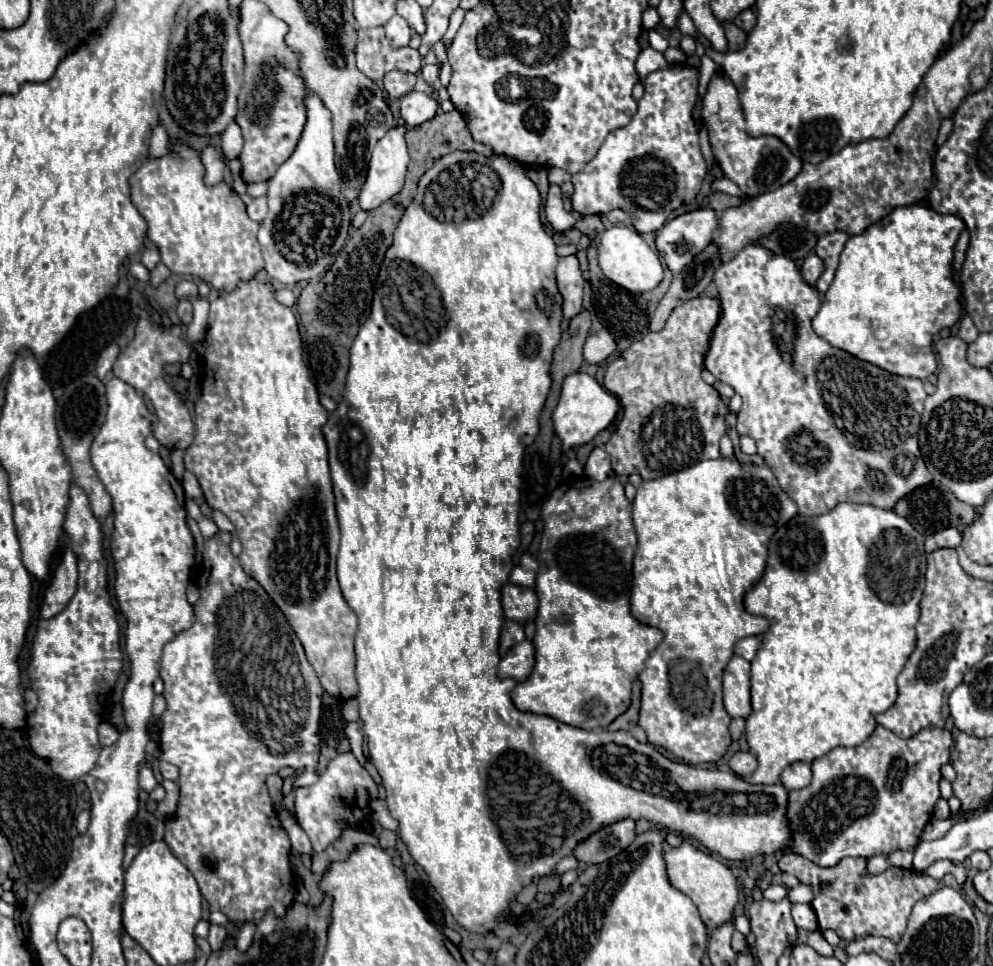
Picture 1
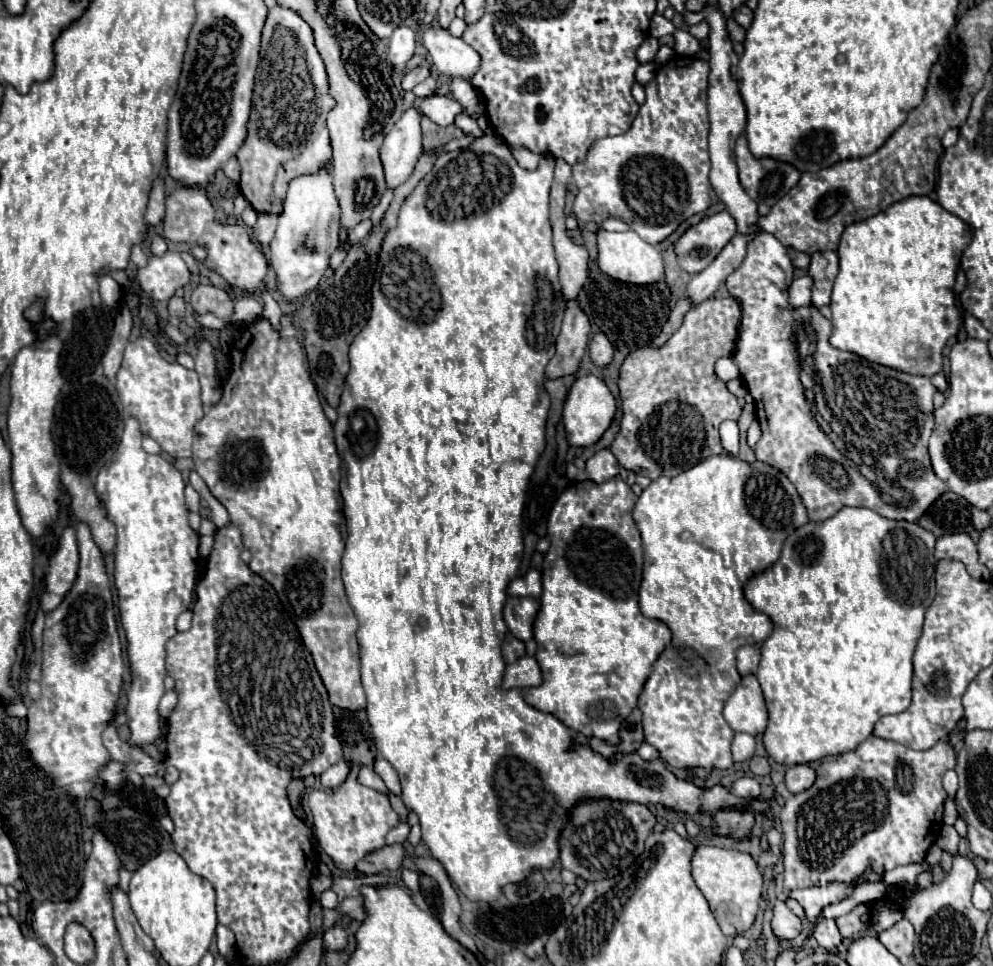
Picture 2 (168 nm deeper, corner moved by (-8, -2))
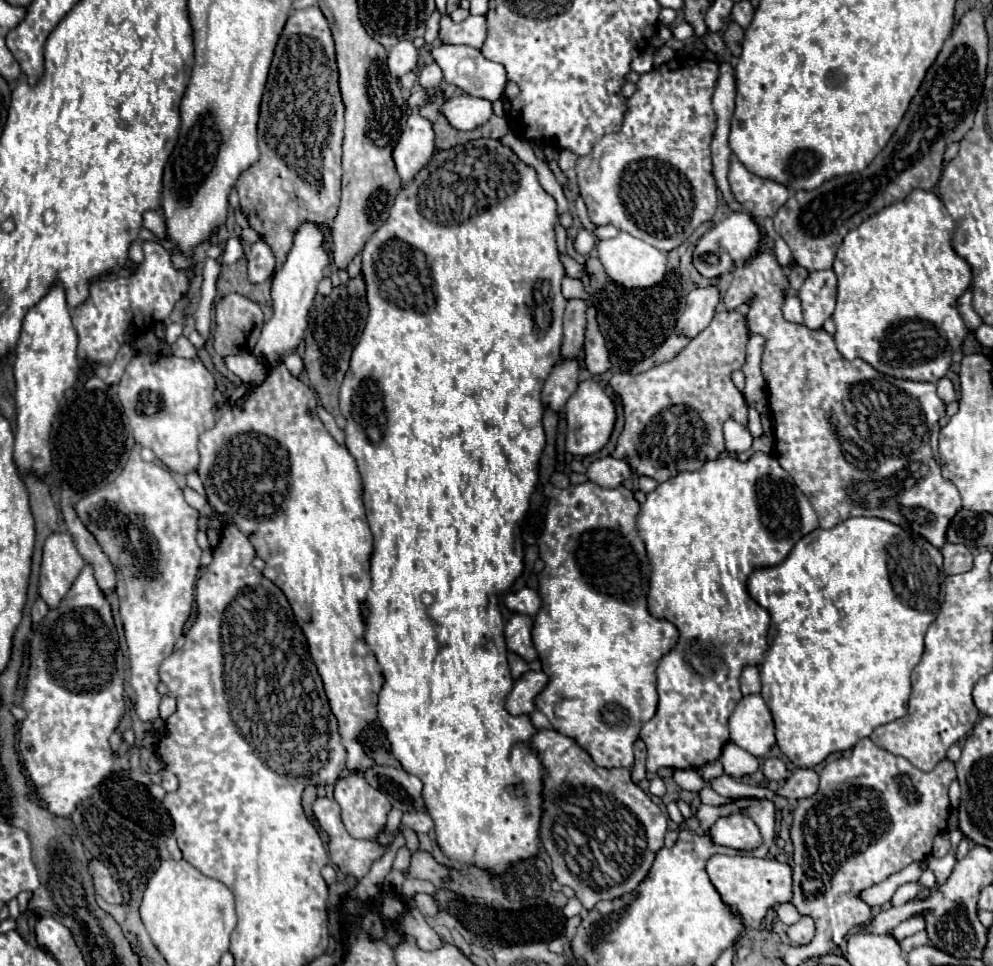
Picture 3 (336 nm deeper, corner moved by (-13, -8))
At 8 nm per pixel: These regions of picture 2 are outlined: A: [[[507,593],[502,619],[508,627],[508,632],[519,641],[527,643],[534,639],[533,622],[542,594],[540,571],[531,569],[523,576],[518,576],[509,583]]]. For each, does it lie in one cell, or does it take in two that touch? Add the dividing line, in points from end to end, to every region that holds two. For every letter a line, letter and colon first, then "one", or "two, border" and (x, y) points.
A: two, border (508, 596), (532, 597), (538, 601)

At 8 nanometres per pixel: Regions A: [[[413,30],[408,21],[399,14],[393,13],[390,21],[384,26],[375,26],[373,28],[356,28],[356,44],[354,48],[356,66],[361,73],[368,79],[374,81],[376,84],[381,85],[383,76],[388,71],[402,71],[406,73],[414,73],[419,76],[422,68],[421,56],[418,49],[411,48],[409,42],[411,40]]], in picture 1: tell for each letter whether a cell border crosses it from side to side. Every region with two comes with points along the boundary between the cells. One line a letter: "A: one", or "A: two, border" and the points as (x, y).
A: two, border (384, 26), (385, 36), (393, 45), (396, 47), (408, 45)

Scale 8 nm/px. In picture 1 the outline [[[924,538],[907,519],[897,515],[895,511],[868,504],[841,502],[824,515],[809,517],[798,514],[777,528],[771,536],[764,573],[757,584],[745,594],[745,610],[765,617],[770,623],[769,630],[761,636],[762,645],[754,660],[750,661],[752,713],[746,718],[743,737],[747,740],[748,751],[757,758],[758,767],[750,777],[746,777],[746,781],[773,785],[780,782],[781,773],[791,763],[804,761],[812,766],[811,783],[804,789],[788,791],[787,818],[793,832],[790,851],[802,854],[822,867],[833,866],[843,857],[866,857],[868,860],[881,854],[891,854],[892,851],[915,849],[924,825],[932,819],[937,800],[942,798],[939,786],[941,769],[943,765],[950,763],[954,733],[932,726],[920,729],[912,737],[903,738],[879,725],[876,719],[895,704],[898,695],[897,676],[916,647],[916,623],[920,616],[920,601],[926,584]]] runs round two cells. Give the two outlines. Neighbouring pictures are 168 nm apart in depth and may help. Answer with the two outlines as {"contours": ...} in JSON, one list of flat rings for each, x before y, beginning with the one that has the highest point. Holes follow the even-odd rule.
{"contours":[[[848,502,839,503,824,515,809,517,798,514,777,528,775,534,771,536,764,573,744,598,747,612,765,617,770,623,769,630,761,636,762,645,754,660,750,661,752,713,746,718,743,737,747,740,748,751,757,758,758,767,750,777,746,777,746,781,773,785,780,782,781,773,791,763,804,761,810,764,835,747,861,745,875,731,878,724,877,716,895,704,898,695,897,676,916,647,916,623,920,616,920,601,926,584,924,538,925,536,919,534,907,519,897,515,893,510]],[[877,724,875,731,856,747,835,747,813,760,812,780,807,787,789,792,787,818,793,842,790,851,822,867,833,866,843,857,888,855,892,851,915,849,924,825,932,819,940,795,942,766,950,763,955,735,942,727,925,727,908,738]]]}

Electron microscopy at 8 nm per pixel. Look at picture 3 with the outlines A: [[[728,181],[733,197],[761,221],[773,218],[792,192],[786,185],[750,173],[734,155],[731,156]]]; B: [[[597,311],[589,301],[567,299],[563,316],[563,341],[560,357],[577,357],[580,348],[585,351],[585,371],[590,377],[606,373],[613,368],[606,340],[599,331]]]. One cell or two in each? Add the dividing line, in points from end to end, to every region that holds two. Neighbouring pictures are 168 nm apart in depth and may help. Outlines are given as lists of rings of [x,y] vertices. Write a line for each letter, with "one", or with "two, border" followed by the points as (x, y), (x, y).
A: one
B: two, border (588, 304), (585, 313), (586, 325), (583, 346)

